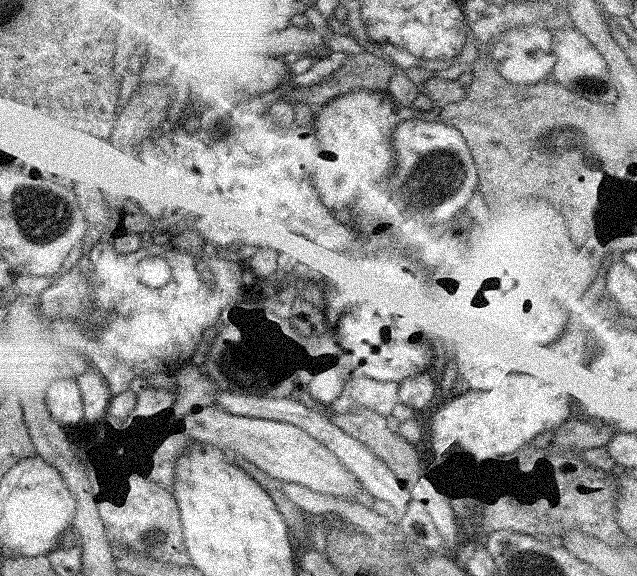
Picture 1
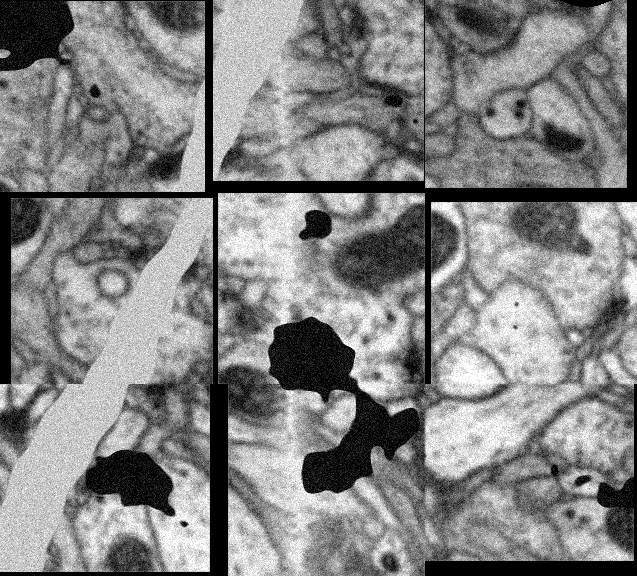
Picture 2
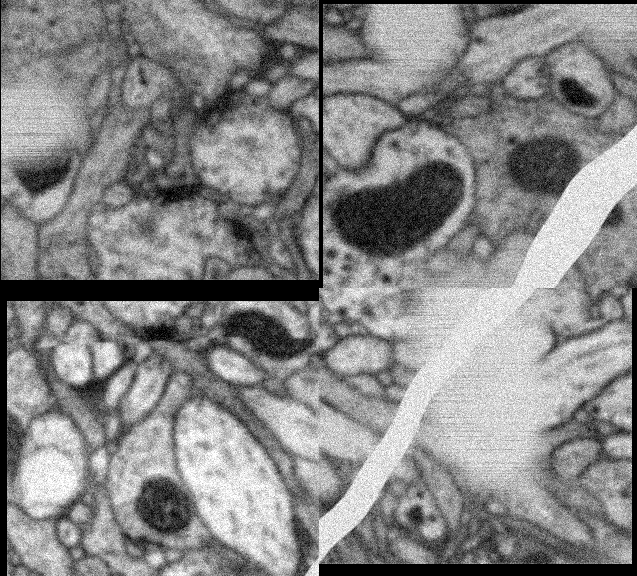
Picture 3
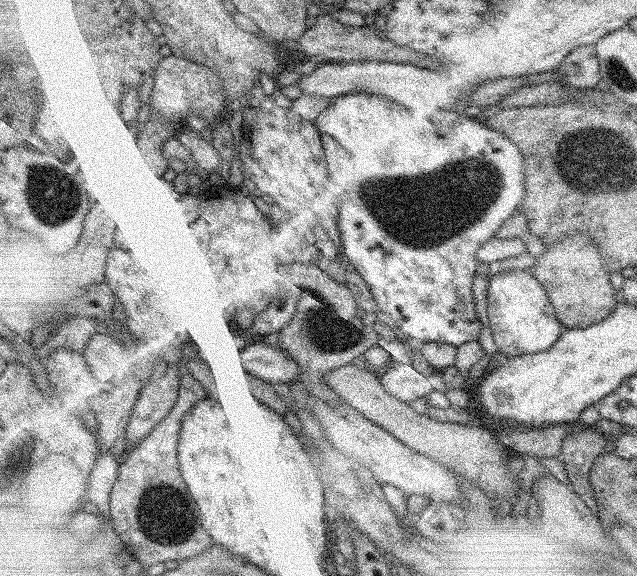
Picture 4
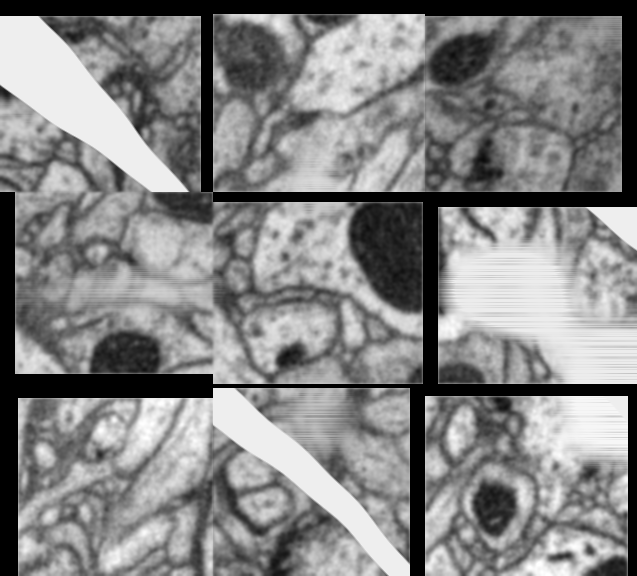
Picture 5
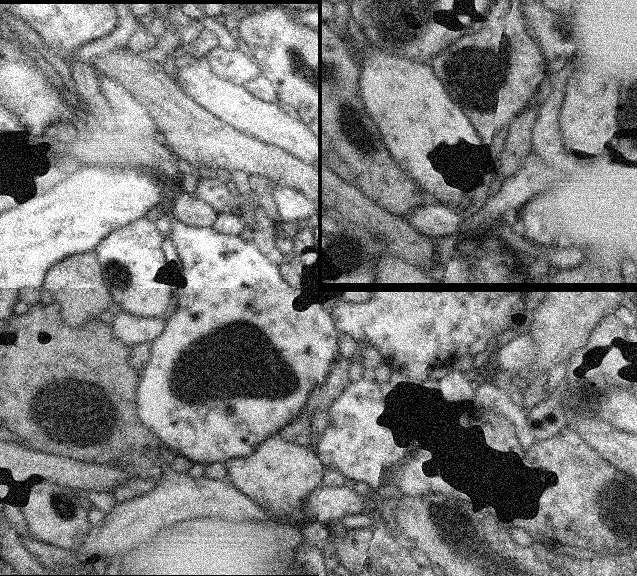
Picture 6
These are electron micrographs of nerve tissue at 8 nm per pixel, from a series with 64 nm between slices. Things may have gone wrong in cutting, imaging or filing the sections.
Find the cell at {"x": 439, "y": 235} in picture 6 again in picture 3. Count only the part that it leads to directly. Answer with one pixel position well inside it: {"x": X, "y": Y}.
{"x": 230, "y": 366}

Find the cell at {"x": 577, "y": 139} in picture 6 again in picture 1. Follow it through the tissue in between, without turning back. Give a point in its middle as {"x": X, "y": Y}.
{"x": 31, "y": 509}

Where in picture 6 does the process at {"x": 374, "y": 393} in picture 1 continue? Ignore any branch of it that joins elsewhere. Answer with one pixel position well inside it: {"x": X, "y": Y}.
{"x": 293, "y": 204}

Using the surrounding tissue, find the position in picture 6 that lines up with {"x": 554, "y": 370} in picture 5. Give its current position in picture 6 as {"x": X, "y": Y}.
{"x": 110, "y": 515}

